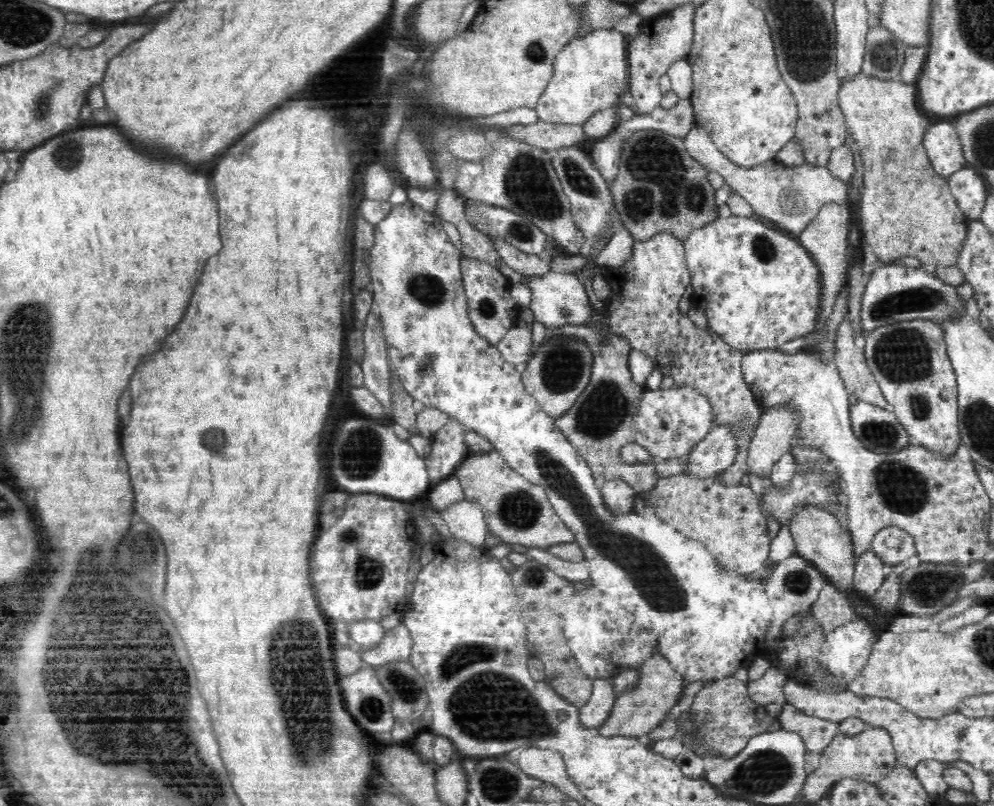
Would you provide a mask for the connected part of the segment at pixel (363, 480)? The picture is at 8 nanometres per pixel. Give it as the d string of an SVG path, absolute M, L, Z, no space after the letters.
M352 418L334 434L330 474L338 486L354 494L376 492L390 499L416 500L430 491L424 459L408 441L399 440L391 426L382 426L376 419Z

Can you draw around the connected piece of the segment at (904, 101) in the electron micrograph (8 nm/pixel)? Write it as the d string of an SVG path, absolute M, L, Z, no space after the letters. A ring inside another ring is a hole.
M862 72L858 77L845 81L845 84L840 86L839 90L839 105L844 113L847 137L852 137L858 143L862 164L864 164L864 189L863 194L860 194L860 222L858 228L860 230L860 242L866 242L872 252L876 254L876 258L883 262L889 262L904 258L904 256L914 256L921 262L920 266L954 266L960 259L960 250L964 245L964 240L967 238L969 220L964 216L962 210L957 205L955 198L949 189L949 181L947 177L940 176L932 166L926 150L924 150L924 134L928 133L928 128L932 126L930 118L920 110L918 106L918 91L916 85L896 82L892 80L884 81L874 77L868 77Z

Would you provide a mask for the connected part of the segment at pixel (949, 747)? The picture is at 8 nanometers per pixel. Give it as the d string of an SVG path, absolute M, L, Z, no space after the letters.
M788 680L783 686L786 694L786 703L795 706L804 714L840 723L850 716L861 718L864 723L872 728L883 728L892 737L896 760L900 765L906 765L912 769L925 760L938 760L938 762L952 763L953 760L960 760L958 742L964 734L964 728L978 720L978 718L964 717L960 712L952 712L946 716L921 720L915 714L909 712L896 702L882 698L857 696L848 688L838 693L819 692L818 689L802 686L796 681Z

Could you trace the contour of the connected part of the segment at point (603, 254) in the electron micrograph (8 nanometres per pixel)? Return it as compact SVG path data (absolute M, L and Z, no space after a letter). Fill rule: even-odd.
M619 225L616 232L610 236L608 244L595 256L593 264L601 268L606 266L620 268L620 266L624 266L628 262L628 258L632 256L634 240L632 234L625 227Z

